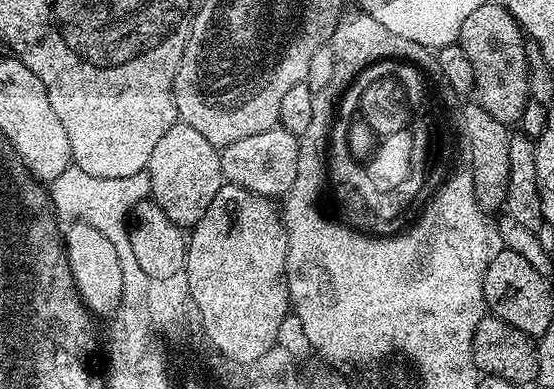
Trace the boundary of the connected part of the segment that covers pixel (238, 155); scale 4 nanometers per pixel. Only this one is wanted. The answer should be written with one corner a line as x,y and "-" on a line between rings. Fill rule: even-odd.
277,126
265,129
265,133
233,141
233,145
222,148
219,157
224,180
233,185
241,185
241,189
249,189
258,195
285,197
289,189
293,189
293,181
297,181
299,140
300,136

